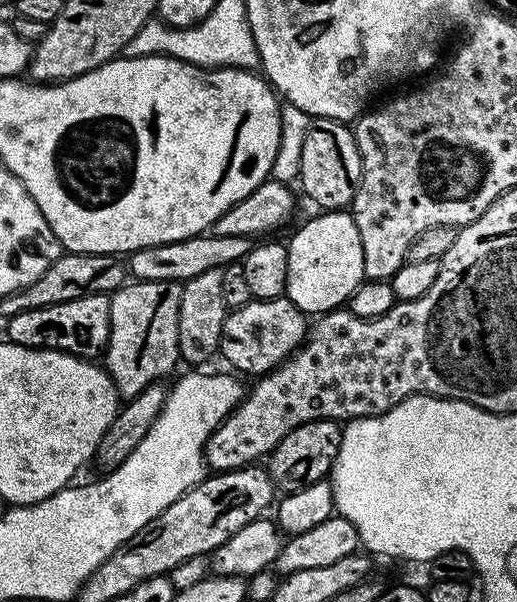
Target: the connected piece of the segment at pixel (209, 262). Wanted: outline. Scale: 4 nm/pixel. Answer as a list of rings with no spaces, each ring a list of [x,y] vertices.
[[[213,232],[198,234],[195,238],[130,251],[128,274],[131,279],[139,282],[183,283],[192,280],[192,276],[200,276],[200,272],[208,272],[208,268],[222,268],[241,262],[251,245],[251,239],[244,236],[216,236]]]

